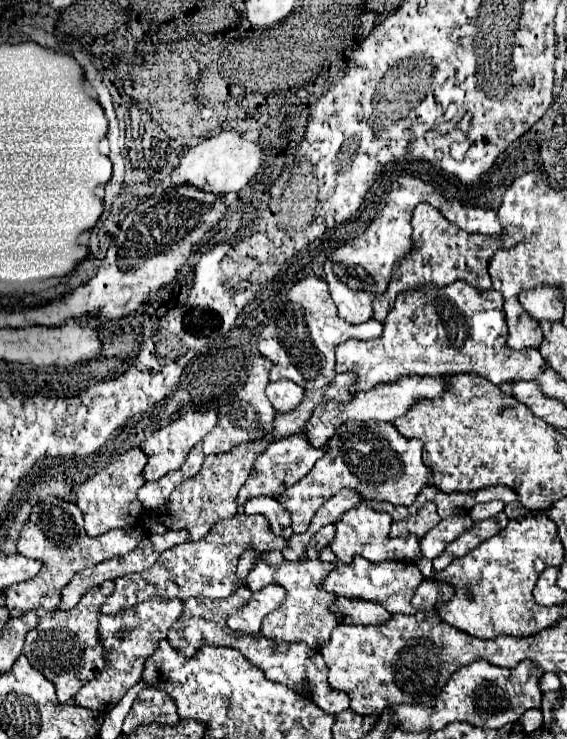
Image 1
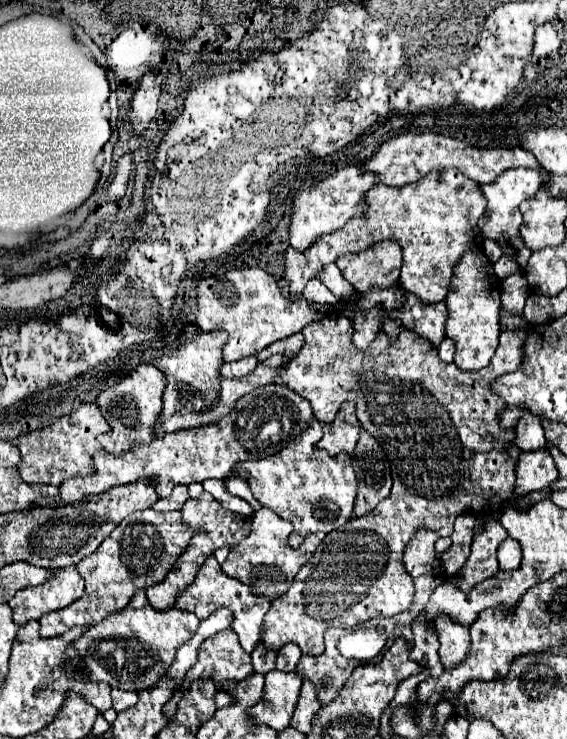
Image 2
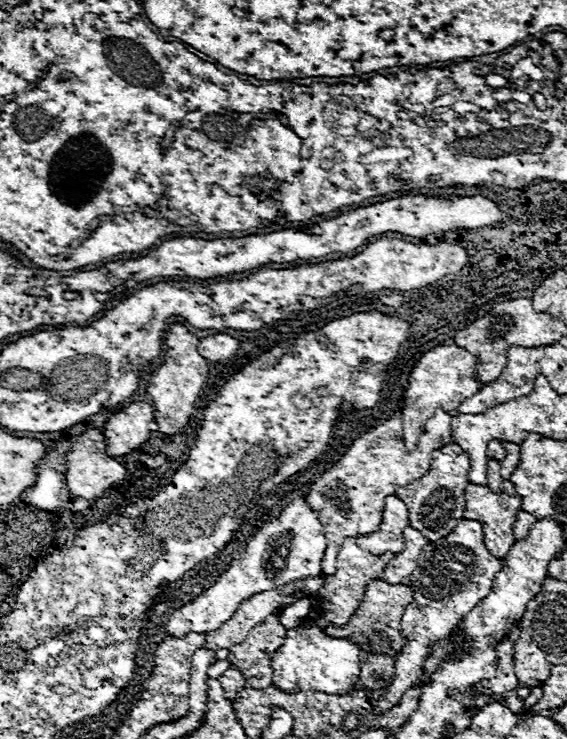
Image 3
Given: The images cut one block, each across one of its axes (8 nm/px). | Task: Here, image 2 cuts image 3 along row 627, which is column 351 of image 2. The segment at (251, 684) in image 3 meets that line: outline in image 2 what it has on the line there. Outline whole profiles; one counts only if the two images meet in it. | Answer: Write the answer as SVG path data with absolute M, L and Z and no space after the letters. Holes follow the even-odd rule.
M384 240L354 258L342 256L336 264L340 272L344 268L344 278L360 294L366 294L372 288L392 288L398 284L402 252L394 240Z

